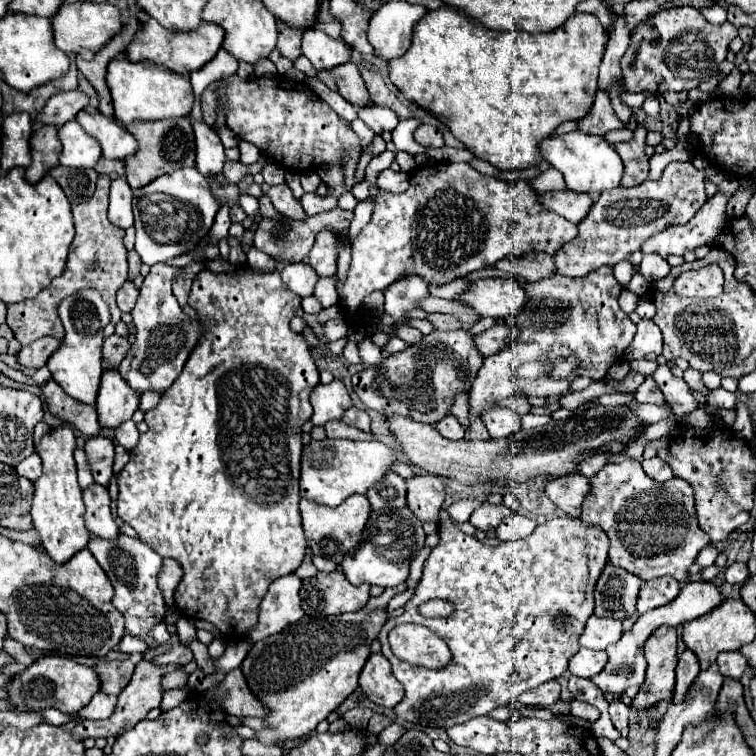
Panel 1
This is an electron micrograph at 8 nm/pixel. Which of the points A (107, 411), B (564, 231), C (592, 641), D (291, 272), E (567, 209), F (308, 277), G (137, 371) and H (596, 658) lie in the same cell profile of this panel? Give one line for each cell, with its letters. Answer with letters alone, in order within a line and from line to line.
A
B
C
D F
E
G
H

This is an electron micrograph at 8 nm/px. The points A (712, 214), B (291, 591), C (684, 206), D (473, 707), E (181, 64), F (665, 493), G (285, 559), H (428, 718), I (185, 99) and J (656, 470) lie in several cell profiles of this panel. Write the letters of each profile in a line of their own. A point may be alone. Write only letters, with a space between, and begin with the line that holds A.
A
B
C
D H
E
F
G
I
J

